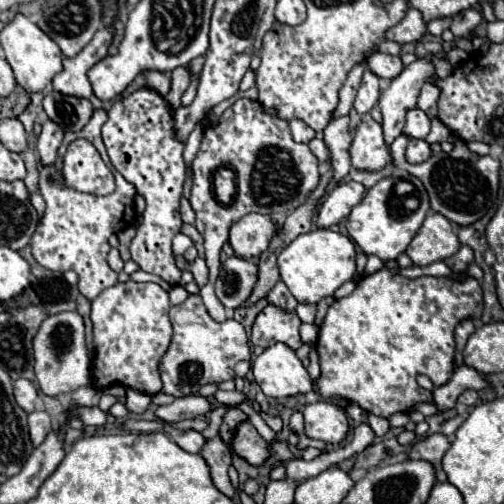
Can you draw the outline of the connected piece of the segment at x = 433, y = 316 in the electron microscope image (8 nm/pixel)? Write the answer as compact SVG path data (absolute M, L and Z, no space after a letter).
M381 269L363 277L349 297L337 299L319 327L317 353L321 365L321 377L315 383L315 391L325 399L347 399L357 403L367 413L389 417L397 411L409 411L413 403L429 401L429 391L417 385L417 375L427 375L435 385L449 381L453 373L455 339L453 329L463 319L479 319L483 315L483 291L475 277L461 273L459 279L451 277L419 277L405 279L395 271Z

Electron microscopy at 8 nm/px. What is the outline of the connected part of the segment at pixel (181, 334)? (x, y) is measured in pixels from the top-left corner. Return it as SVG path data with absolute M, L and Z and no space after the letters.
M189 295L181 305L171 307L169 317L173 325L173 341L161 359L161 379L165 393L185 397L207 383L229 381L235 377L233 367L239 361L251 359L249 339L243 325L235 319L227 319L223 323L213 321L199 295Z

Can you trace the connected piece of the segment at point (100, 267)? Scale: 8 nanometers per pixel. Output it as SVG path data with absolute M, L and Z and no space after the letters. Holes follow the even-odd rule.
M95 109L91 121L79 133L71 131L65 133L56 162L53 165L41 165L41 169L39 169L39 191L45 199L45 213L39 219L35 235L31 239L31 251L33 251L35 261L39 265L43 265L45 269L51 269L51 271L73 269L79 275L79 291L89 301L93 301L103 289L117 283L117 273L111 271L111 267L107 265L107 253L111 249L109 237L127 227L134 226L137 217L133 206L137 191L129 181L123 179L121 173L117 173L113 169L113 165L109 163L105 145L101 141L101 127L103 127L105 121L107 121L107 113L103 109ZM79 138L87 139L89 143L93 143L97 147L97 151L101 153L105 165L111 169L111 173L117 181L117 189L109 197L97 197L97 195L89 195L89 193L81 193L81 191L65 187L65 183L61 179L62 157L67 146Z

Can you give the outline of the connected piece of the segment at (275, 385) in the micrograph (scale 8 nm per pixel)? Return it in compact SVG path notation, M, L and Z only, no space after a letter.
M283 343L267 347L253 363L255 383L269 397L293 397L313 391L313 381L307 369L297 359L295 351Z

